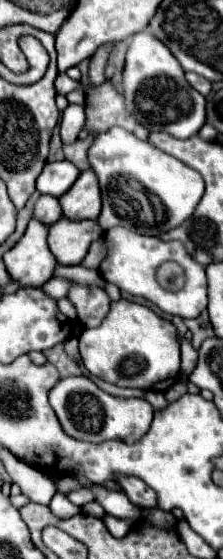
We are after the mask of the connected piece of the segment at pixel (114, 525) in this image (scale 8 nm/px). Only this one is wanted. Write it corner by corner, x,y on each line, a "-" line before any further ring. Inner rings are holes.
105,514
103,520
108,531
118,539
127,535
127,533
129,533
134,526
134,522
132,520
120,519
108,514

